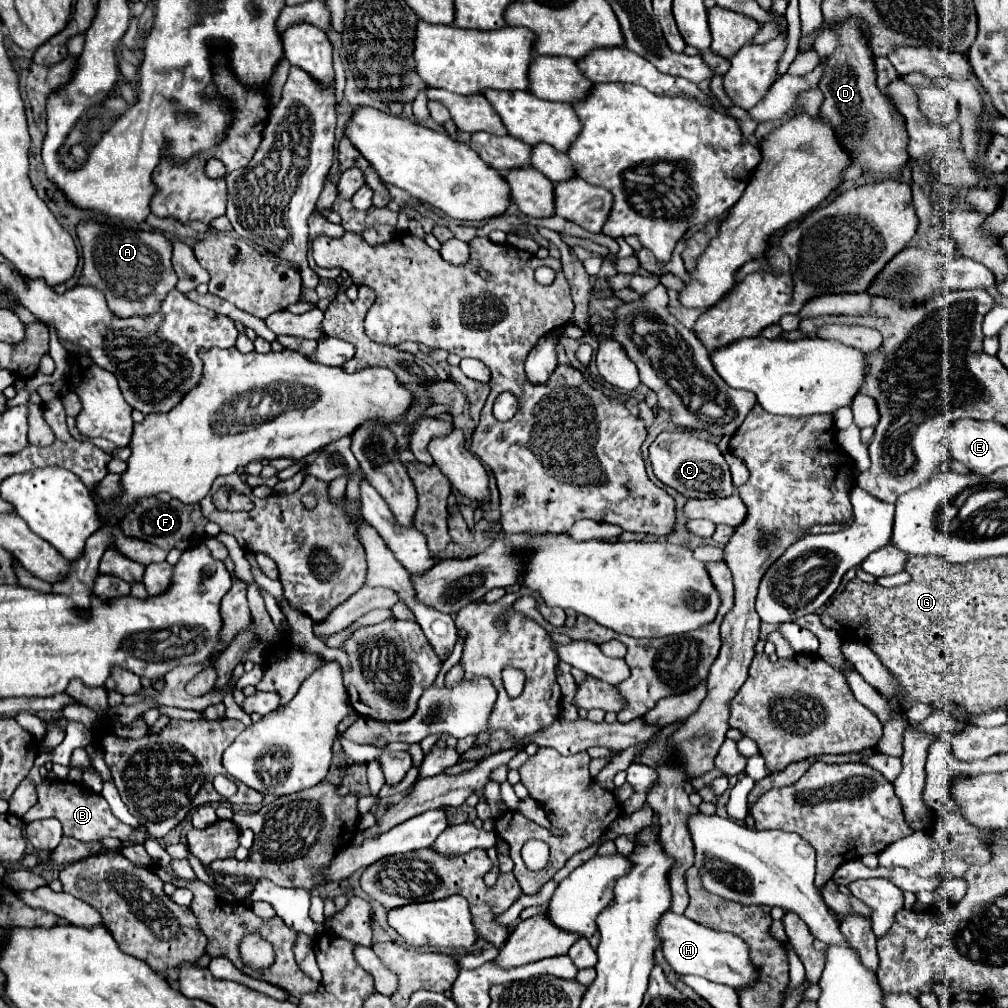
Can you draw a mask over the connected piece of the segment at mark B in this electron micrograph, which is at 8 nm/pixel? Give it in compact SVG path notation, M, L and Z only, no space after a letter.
M42 780L38 786L38 804L32 806L24 816L22 820L28 824L28 822L34 822L38 818L56 818L62 822L62 830L64 830L64 836L72 836L80 842L92 842L92 840L100 840L104 836L114 836L118 840L126 840L134 828L128 826L128 824L122 824L110 810L108 802L104 800L104 796L92 792L88 786L84 784L72 784L70 780Z

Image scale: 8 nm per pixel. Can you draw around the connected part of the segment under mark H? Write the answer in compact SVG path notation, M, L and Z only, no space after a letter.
M666 912L662 916L658 932L662 938L662 952L668 960L668 964L682 976L684 974L704 976L710 982L726 984L736 990L752 988L758 982L760 972L750 962L746 942L742 938L738 938L736 934L700 926L698 922L692 922L690 918L674 914L674 912Z

